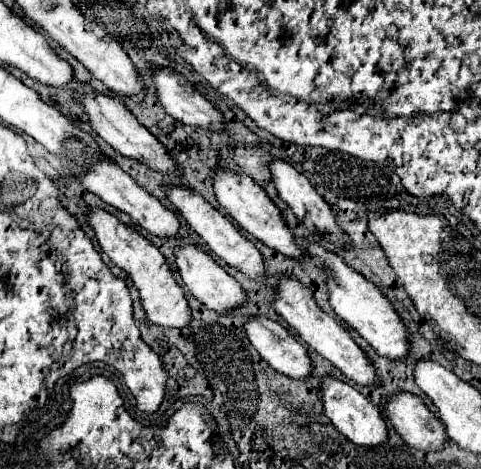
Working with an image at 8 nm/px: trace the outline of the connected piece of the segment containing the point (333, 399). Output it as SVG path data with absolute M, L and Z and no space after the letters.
M326 377L322 381L320 395L324 399L324 411L330 417L330 421L334 423L334 427L346 439L350 439L354 445L380 447L380 445L384 445L388 441L388 429L386 429L386 421L384 421L380 409L368 397L364 397L360 391L356 391L348 383L342 383L342 381L334 379L334 377Z

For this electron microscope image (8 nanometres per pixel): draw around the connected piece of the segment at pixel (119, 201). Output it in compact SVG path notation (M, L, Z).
M102 161L102 165L98 165L98 169L94 169L94 173L90 173L90 177L76 177L88 191L96 193L102 201L106 201L108 205L116 207L122 213L128 213L132 217L132 221L136 225L140 225L144 231L148 231L154 237L162 237L162 239L176 239L180 237L180 219L174 211L170 211L168 207L164 207L156 197L152 197L150 193L146 193L140 185L136 185L136 181L124 173L114 161Z

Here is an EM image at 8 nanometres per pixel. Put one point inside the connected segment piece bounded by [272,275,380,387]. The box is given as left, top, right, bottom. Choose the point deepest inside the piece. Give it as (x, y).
(294, 302)

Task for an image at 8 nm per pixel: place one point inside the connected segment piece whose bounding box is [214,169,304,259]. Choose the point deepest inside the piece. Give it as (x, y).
(247, 203)

